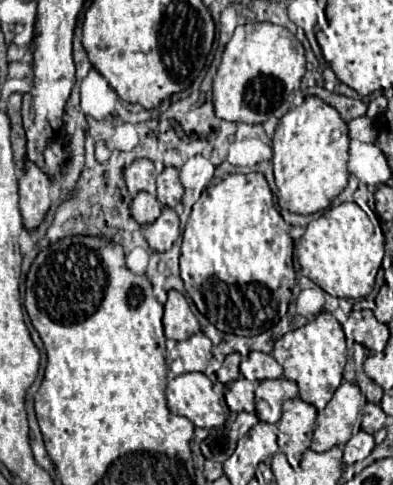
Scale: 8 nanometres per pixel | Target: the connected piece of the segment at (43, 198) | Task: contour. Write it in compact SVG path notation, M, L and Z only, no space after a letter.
M26 160L24 174L18 180L20 212L28 230L36 228L50 208L50 178L34 162Z

